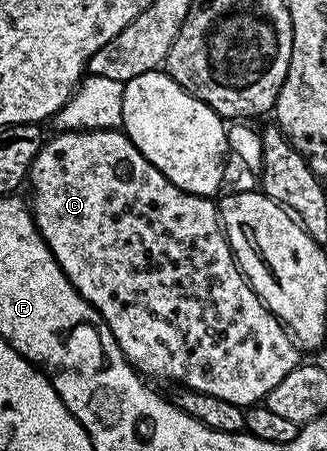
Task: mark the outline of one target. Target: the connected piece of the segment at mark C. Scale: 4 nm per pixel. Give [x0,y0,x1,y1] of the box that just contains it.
[28,128,300,408]

